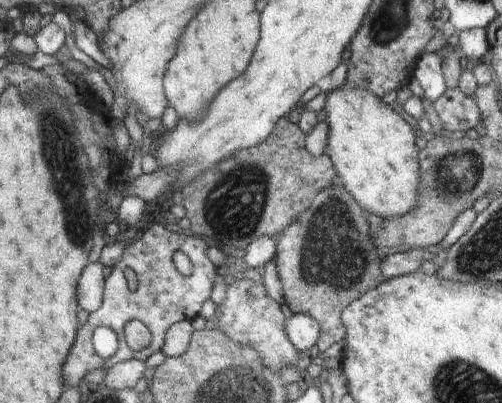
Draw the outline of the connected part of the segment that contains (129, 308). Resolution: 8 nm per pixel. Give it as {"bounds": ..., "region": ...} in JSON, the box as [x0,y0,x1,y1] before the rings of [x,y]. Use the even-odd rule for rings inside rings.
{"bounds":[65,224,217,387],"region":[[[158,224],[153,225],[153,227],[151,227],[150,229],[147,229],[145,231],[142,230],[140,232],[140,234],[137,236],[137,238],[129,243],[129,245],[125,249],[125,253],[123,253],[123,257],[121,257],[121,260],[114,267],[112,267],[111,275],[109,275],[108,281],[105,281],[104,304],[102,304],[100,306],[100,309],[97,309],[97,311],[92,312],[89,315],[89,319],[87,319],[87,321],[85,321],[85,323],[83,323],[83,325],[81,325],[79,336],[77,337],[77,340],[75,342],[75,349],[73,349],[73,357],[69,357],[69,369],[65,369],[65,377],[69,377],[69,386],[80,387],[81,381],[83,381],[83,377],[85,377],[85,375],[89,371],[91,371],[91,369],[93,369],[93,367],[95,367],[95,365],[97,365],[97,359],[99,359],[98,368],[103,366],[103,367],[106,367],[107,369],[109,369],[113,365],[120,364],[121,362],[125,362],[126,360],[135,359],[135,360],[146,361],[152,353],[162,351],[165,333],[167,332],[167,329],[171,325],[174,325],[175,323],[178,323],[179,321],[184,321],[184,320],[191,321],[191,320],[193,320],[196,317],[196,315],[199,313],[199,311],[201,310],[201,307],[202,307],[203,303],[205,302],[205,300],[210,299],[212,292],[215,291],[214,281],[215,281],[217,269],[214,266],[214,264],[212,263],[212,261],[209,259],[209,257],[207,257],[207,248],[208,247],[209,247],[209,245],[207,245],[206,242],[201,238],[197,239],[196,236],[187,237],[184,235],[178,235],[177,233],[173,233],[173,232],[168,231],[165,226],[161,226]],[[177,250],[182,251],[189,258],[189,260],[193,261],[193,263],[194,263],[193,273],[191,273],[191,275],[189,275],[189,277],[184,277],[183,275],[181,275],[176,270],[176,268],[174,266],[174,263],[172,261],[172,255]],[[133,319],[137,319],[137,320],[141,321],[141,323],[143,323],[143,325],[145,325],[145,327],[147,327],[147,329],[149,329],[149,331],[151,332],[151,337],[153,338],[151,341],[151,344],[148,347],[145,347],[145,349],[141,349],[141,351],[132,351],[126,343],[126,338],[124,335],[125,324],[129,320],[133,320]],[[99,325],[105,325],[105,326],[111,327],[111,329],[113,329],[113,331],[115,331],[115,334],[117,335],[117,338],[119,341],[119,346],[118,346],[117,351],[115,351],[115,354],[111,355],[111,357],[109,357],[109,359],[101,359],[101,357],[97,357],[97,359],[95,359],[95,353],[93,353],[93,347],[91,347],[91,345],[92,345],[92,334],[94,333],[94,330]]]}

